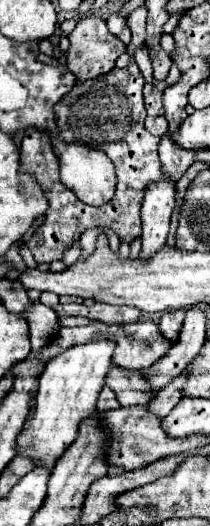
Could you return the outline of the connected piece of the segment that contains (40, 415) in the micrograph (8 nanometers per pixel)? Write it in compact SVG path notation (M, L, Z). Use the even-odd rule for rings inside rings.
M91 341L85 345L67 347L61 355L47 361L41 377L39 377L39 393L35 417L31 423L19 433L17 447L19 453L29 457L35 465L53 467L55 461L63 455L65 447L77 437L79 423L93 415L95 403L101 387L105 385L107 369L111 367L111 355L115 351L115 341Z

